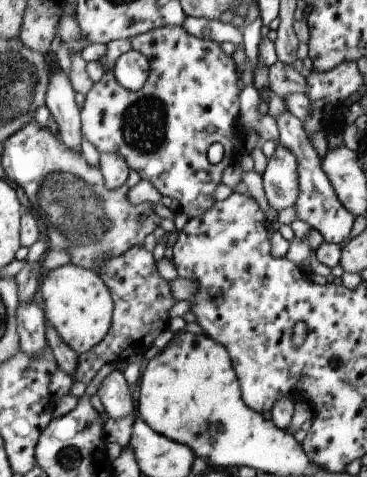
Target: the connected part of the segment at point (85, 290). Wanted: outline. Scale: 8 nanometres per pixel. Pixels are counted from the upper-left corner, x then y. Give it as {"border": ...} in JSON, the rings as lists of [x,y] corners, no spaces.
{"border":[[[73,263],[45,272],[43,276],[39,290],[44,299],[45,321],[76,354],[87,353],[106,337],[111,327],[114,303],[108,287],[96,272]]]}

